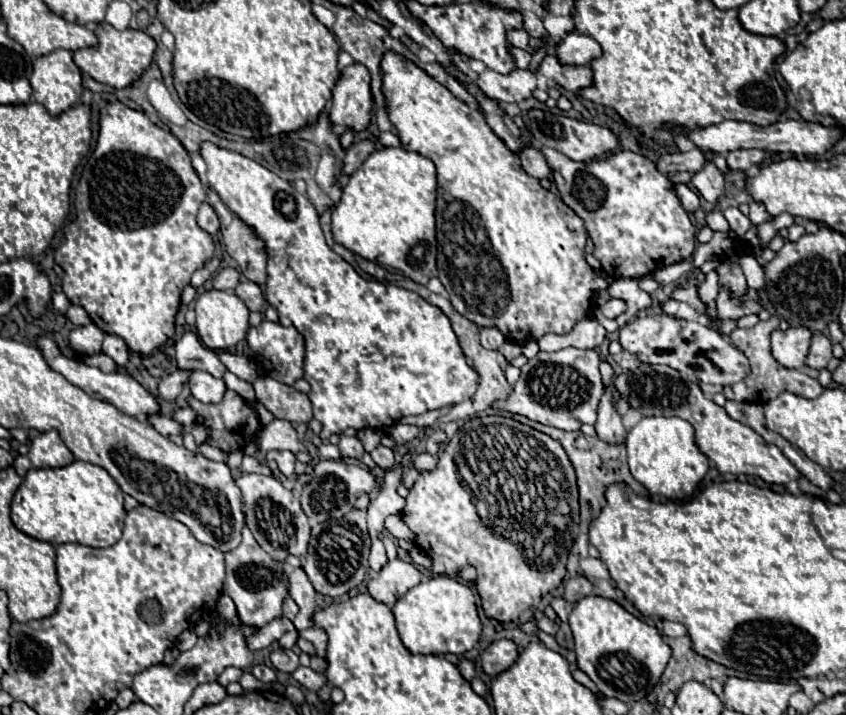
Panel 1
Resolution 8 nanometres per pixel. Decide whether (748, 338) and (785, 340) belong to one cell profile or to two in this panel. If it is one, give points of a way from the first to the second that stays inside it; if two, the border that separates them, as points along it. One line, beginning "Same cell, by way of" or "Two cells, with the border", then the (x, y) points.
Two cells, with the border (779, 329), (772, 331), (770, 335), (771, 352), (774, 359), (788, 369), (800, 370)

